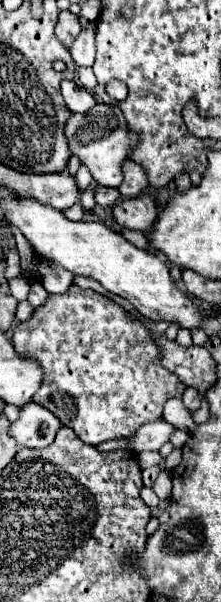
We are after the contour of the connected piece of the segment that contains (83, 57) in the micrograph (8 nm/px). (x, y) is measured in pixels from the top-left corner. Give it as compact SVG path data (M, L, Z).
M90 21L90 25L86 29L82 29L80 37L72 43L70 53L72 53L74 63L78 67L92 67L94 65L94 57L96 57L94 37L96 37L96 21Z

